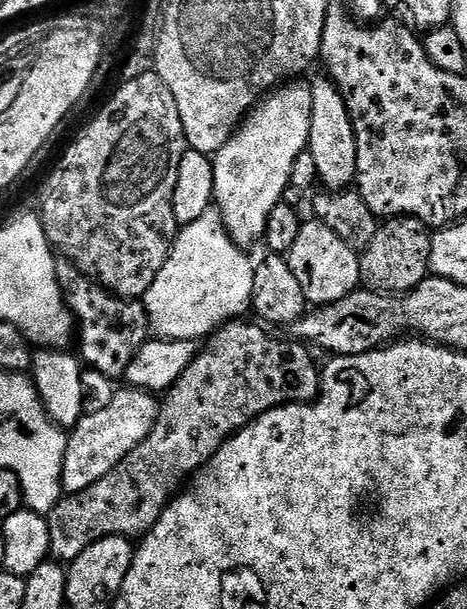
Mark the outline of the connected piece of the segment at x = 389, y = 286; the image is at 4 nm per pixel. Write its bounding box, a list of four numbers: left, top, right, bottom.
[360,217,432,293]

